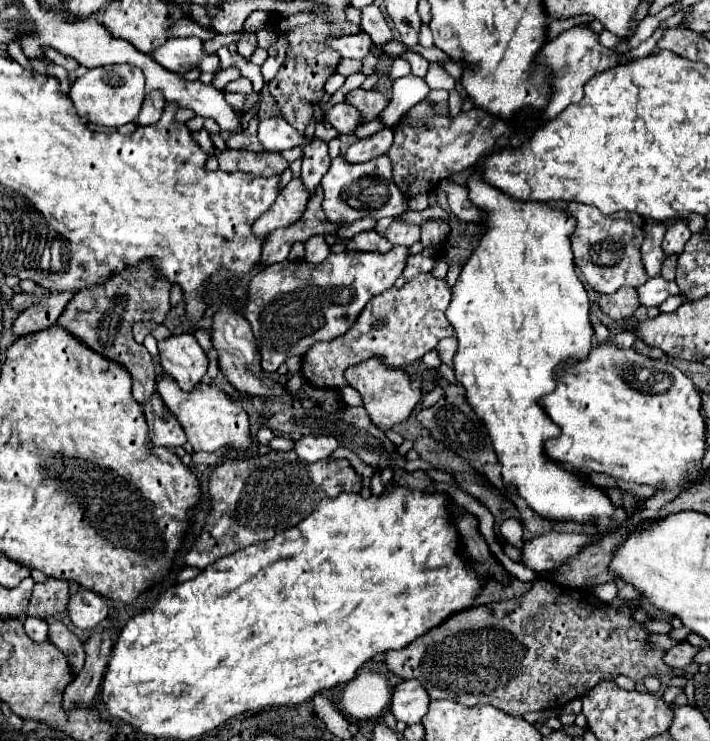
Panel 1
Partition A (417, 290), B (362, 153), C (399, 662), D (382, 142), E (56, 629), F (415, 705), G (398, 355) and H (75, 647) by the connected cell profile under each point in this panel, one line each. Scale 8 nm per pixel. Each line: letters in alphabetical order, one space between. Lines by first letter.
A G
B D
C
E H
F

